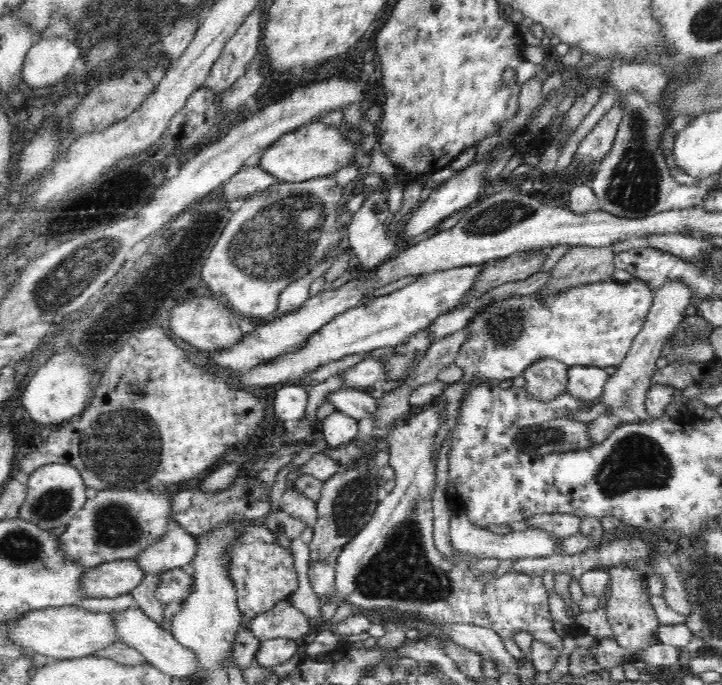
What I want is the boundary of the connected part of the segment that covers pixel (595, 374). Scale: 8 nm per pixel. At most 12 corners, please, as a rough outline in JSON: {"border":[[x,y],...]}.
{"border":[[570,367],[567,392],[582,401],[603,396],[602,368]]}

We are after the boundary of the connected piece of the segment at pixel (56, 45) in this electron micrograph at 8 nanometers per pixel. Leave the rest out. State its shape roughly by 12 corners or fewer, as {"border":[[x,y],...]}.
{"border":[[66,37],[40,39],[23,58],[32,89],[64,82],[80,49]]}

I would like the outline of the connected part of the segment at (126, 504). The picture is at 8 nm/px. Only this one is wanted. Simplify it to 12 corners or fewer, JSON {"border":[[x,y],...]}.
{"border":[[98,490],[60,546],[87,568],[136,559],[170,528],[170,492]]}

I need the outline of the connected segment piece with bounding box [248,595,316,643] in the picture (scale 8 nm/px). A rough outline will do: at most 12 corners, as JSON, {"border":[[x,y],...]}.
{"border":[[290,595],[248,625],[261,640],[305,643],[316,628]]}

